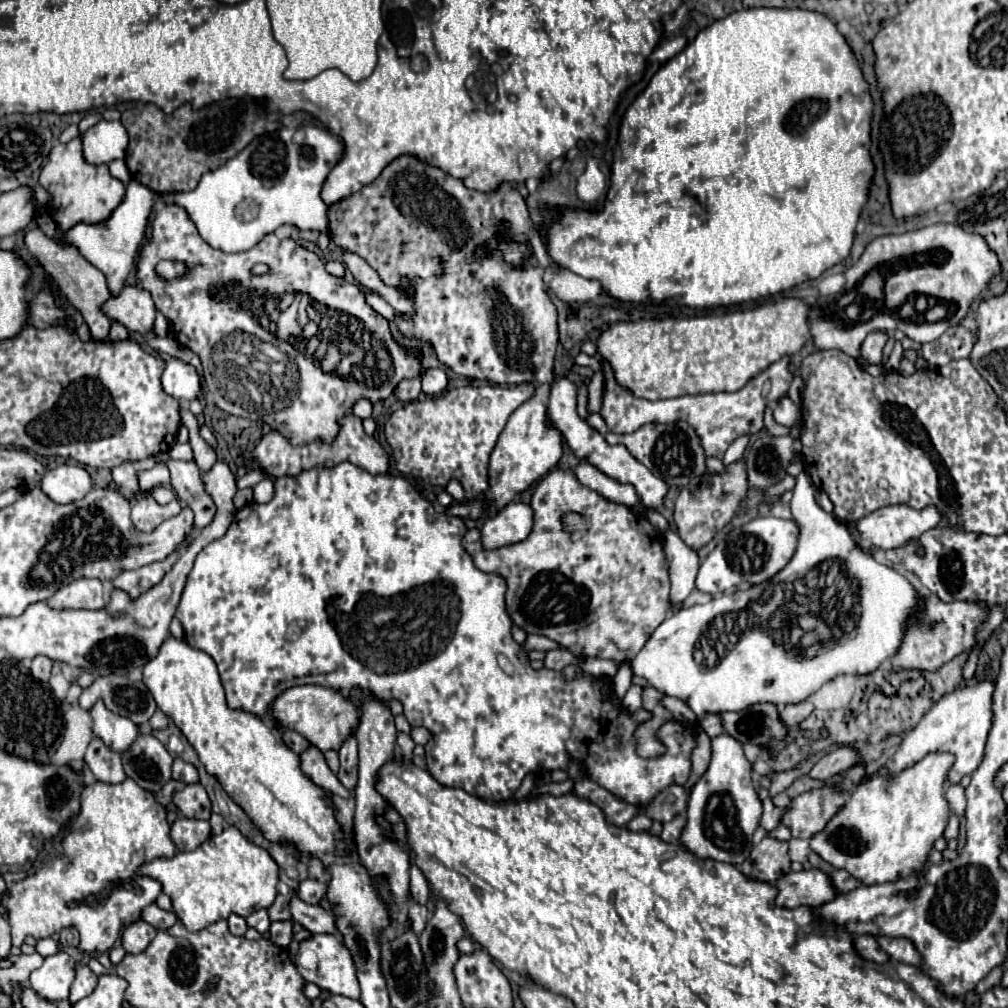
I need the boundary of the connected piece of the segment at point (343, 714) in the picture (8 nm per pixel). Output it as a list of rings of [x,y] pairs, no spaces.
[[[301,685],[281,693],[275,699],[271,713],[281,721],[283,729],[293,729],[301,733],[305,739],[309,739],[317,749],[325,753],[331,749],[339,751],[341,745],[357,731],[357,725],[361,721],[361,703],[343,697],[337,689],[329,689],[323,685]]]

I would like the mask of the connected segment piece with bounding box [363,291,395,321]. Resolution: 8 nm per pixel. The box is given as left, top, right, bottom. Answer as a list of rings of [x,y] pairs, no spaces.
[[[363,291],[363,295],[365,295],[365,299],[367,299],[367,305],[369,307],[373,307],[381,317],[385,317],[385,319],[393,319],[393,313],[395,313],[395,309],[377,293],[377,291]]]

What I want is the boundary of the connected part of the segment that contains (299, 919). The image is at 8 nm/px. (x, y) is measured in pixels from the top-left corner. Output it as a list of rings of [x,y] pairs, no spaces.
[[[293,895],[289,909],[293,921],[299,923],[303,929],[311,933],[337,933],[337,929],[333,929],[333,915],[321,909],[319,905],[309,905],[301,901],[297,895]]]

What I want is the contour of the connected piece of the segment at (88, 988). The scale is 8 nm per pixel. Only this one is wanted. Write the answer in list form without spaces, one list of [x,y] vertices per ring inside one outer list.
[[[77,967],[77,975],[75,975],[75,981],[71,985],[71,995],[69,995],[69,1003],[77,1003],[81,999],[85,999],[87,995],[93,993],[97,985],[97,975],[93,975],[93,971],[89,967]]]

